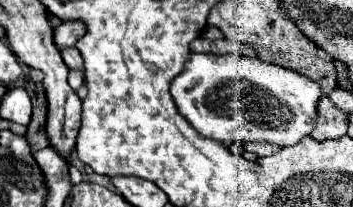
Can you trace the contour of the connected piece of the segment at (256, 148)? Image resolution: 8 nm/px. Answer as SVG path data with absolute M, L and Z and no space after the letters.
M247 142L247 144L243 144L243 148L247 152L257 154L257 156L269 156L269 154L275 154L277 152L275 144L265 144L265 142Z

